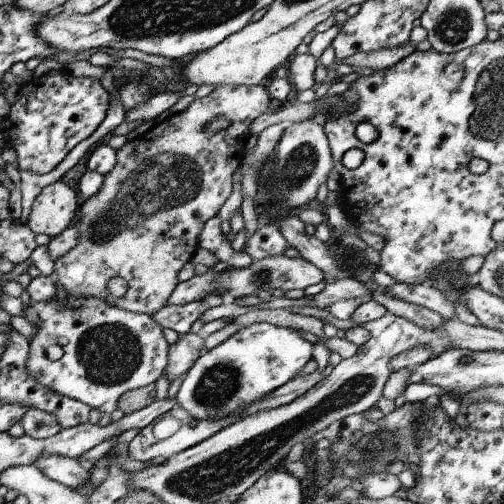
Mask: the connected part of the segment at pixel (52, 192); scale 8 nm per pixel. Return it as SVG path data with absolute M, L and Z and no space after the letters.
M60 181L48 184L33 200L25 226L35 235L55 237L71 224L79 202L78 196L67 184Z

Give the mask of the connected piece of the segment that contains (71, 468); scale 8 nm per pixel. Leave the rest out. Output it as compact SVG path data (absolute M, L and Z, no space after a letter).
M55 453L41 455L31 465L37 467L37 470L40 470L41 474L49 480L58 482L70 489L87 484L88 471L83 469L77 459L73 457L62 457Z

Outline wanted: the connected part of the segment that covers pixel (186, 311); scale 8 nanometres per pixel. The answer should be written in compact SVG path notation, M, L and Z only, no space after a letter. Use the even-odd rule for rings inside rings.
M202 301L181 305L165 305L154 313L151 318L160 328L170 328L178 335L185 334L193 321L201 316L207 306Z

